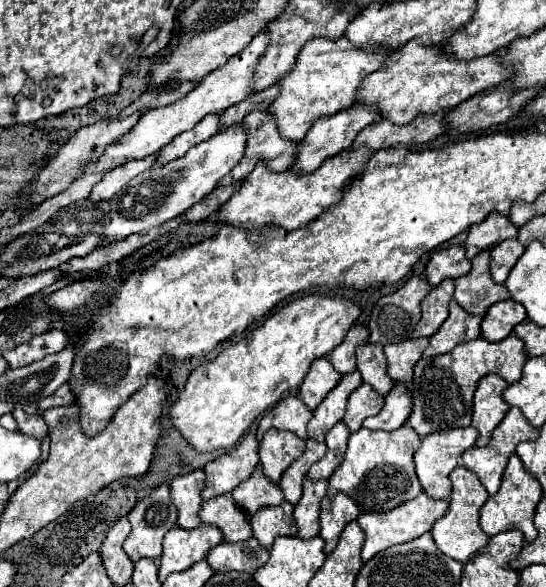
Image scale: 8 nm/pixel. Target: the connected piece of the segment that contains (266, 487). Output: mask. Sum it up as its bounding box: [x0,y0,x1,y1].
[231,464,283,514]

